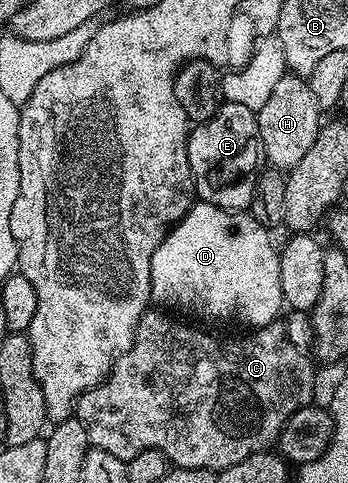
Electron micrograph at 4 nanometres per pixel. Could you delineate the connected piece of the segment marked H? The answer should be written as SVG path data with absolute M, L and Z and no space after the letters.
M286 74L277 81L273 94L257 113L261 141L263 142L264 160L274 170L288 172L305 157L305 152L317 141L317 133L321 126L321 108L317 105L317 97L313 97L313 89L309 89L306 78L301 75Z

